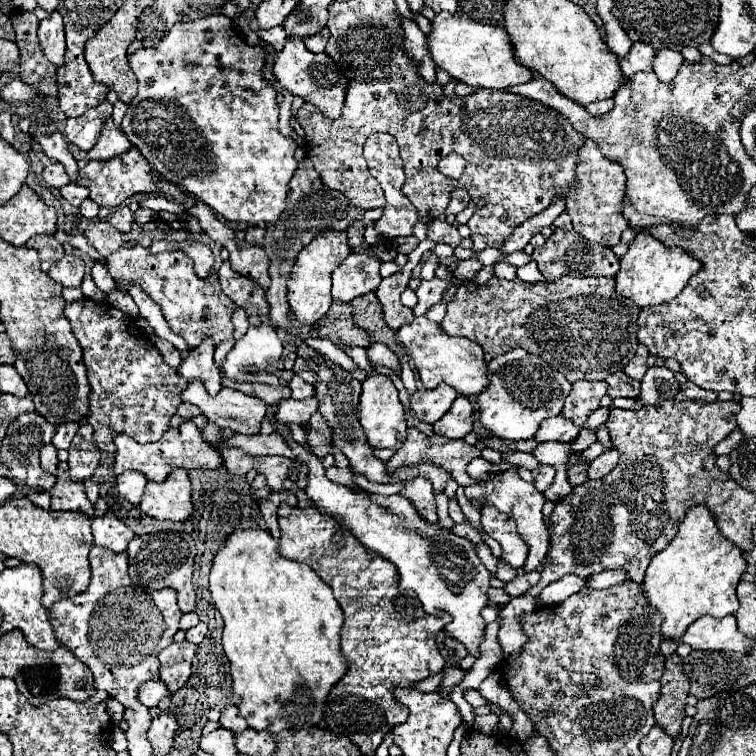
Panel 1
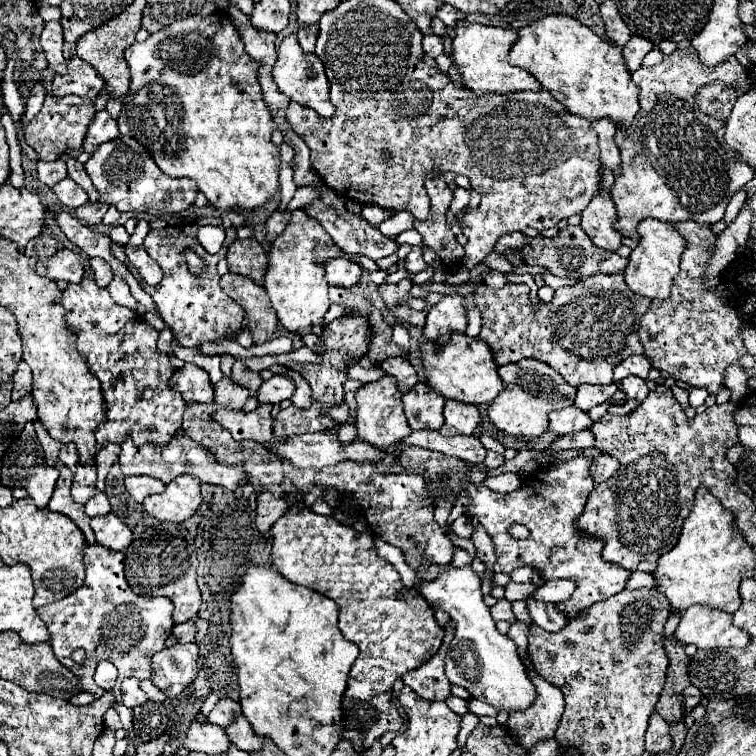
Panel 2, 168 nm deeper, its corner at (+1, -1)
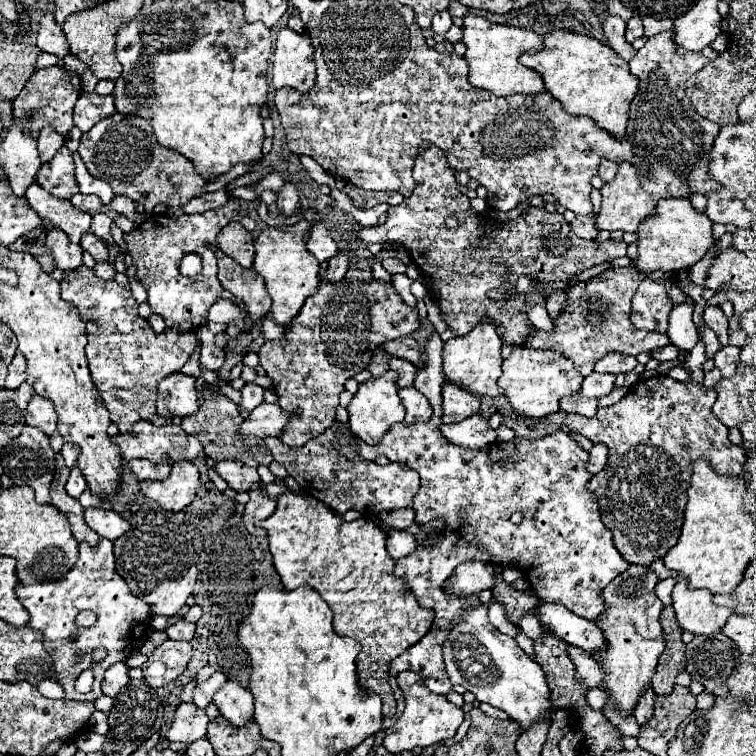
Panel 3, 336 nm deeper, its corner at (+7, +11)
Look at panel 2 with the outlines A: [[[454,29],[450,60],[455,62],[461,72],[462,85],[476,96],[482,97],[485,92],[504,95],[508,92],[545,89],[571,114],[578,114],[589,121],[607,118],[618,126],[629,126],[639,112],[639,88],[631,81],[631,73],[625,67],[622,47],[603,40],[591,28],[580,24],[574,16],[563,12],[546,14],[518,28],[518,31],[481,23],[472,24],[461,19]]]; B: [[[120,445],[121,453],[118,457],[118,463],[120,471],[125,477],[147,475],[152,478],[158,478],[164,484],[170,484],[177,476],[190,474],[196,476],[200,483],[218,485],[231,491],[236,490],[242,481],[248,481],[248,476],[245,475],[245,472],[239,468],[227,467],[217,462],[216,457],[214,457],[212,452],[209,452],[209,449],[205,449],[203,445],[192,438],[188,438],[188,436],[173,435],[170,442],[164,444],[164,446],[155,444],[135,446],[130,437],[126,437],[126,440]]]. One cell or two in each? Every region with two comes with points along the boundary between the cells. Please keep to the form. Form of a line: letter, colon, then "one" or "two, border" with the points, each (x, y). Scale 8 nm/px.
A: two, border (517, 31), (517, 37), (507, 54), (508, 61), (512, 65), (526, 69), (542, 88)
B: one

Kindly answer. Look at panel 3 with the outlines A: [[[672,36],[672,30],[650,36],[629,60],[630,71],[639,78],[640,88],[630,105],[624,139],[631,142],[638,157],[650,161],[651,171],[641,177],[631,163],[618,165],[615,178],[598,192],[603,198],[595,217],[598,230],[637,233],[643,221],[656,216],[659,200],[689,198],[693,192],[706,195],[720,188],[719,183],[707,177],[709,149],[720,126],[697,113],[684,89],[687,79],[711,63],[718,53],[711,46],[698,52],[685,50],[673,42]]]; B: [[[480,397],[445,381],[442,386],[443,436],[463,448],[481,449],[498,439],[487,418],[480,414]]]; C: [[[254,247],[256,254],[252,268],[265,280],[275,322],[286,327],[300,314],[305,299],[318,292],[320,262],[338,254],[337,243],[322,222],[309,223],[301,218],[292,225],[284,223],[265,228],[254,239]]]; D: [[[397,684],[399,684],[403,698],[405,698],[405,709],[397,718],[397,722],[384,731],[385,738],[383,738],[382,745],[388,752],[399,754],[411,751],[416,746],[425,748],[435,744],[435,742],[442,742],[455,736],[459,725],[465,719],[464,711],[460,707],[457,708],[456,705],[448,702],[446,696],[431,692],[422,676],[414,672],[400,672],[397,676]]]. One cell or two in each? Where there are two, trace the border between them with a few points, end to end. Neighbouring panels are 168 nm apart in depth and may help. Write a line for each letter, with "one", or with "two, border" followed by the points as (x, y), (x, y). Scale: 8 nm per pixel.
A: one
B: two, border (478, 411), (460, 421), (443, 424)
C: two, border (312, 223), (304, 233), (305, 246), (319, 262)
D: one

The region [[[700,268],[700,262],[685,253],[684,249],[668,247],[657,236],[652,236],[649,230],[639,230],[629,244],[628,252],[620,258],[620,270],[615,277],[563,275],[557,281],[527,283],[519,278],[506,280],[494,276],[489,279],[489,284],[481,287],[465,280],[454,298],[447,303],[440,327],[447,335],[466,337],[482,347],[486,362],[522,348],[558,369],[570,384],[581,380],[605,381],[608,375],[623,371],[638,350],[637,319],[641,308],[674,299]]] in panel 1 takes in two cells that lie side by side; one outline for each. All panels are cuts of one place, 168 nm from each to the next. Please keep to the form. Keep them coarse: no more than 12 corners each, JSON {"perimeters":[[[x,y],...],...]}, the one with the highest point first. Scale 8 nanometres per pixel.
{"perimeters":[[[639,230],[615,291],[641,308],[667,303],[700,268]],[[615,277],[465,280],[440,323],[486,362],[522,348],[570,384],[639,346]]]}

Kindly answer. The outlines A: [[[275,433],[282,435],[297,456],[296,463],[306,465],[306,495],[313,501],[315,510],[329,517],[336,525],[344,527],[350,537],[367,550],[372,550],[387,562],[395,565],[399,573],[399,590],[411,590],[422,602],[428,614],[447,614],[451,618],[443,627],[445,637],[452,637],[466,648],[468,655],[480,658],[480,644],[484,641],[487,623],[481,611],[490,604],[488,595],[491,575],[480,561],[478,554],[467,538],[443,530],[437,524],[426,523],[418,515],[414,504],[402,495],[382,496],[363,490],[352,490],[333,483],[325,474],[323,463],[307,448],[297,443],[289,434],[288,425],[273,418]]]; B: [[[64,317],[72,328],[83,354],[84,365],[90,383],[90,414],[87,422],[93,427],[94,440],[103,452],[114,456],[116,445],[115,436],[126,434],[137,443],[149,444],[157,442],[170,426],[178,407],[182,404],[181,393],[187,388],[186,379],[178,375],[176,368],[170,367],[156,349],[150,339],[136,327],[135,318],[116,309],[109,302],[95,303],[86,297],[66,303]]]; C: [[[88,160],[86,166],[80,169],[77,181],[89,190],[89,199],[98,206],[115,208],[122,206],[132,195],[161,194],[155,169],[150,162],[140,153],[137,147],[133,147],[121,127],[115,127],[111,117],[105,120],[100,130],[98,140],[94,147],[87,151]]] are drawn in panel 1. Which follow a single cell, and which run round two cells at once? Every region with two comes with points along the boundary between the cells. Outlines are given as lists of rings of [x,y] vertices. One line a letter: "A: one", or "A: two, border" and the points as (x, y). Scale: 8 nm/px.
A: one
B: one
C: two, border (132, 147), (112, 158), (101, 160), (88, 159)

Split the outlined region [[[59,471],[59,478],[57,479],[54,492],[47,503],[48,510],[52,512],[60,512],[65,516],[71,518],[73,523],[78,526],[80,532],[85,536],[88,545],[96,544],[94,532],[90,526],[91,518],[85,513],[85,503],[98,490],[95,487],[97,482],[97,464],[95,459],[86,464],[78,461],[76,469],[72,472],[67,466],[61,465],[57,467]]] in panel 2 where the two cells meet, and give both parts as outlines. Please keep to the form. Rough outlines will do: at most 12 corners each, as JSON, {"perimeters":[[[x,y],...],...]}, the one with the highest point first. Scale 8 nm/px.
{"perimeters":[[[95,459],[78,461],[70,494],[85,505],[98,491]],[[57,467],[59,478],[47,503],[48,510],[71,518],[96,544],[91,518],[84,504],[70,494],[74,473]]]}

